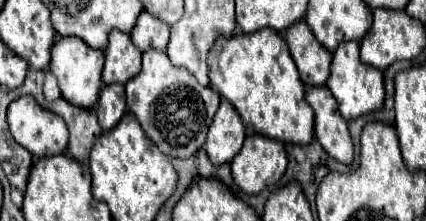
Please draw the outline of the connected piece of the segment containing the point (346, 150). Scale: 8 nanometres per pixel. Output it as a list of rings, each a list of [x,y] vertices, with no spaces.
[[[312,86],[306,92],[306,102],[316,114],[316,140],[322,148],[340,164],[350,164],[354,158],[354,146],[346,120],[336,108],[336,98],[326,86]]]

